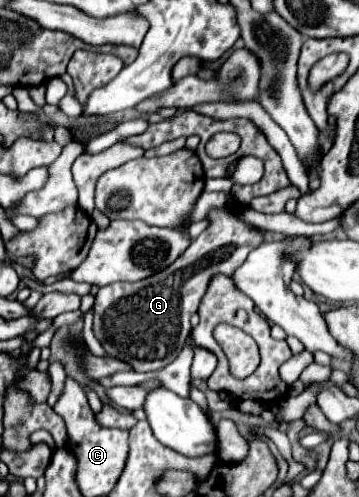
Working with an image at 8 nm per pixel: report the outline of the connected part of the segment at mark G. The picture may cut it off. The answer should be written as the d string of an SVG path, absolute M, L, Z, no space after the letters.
M235 201L229 207L227 205L213 207L207 213L207 221L209 221L207 229L187 247L187 251L171 267L167 267L165 271L159 271L157 275L143 279L143 281L135 281L135 283L117 281L117 283L111 283L111 285L105 285L99 289L99 293L95 297L93 333L101 341L101 345L107 353L111 353L117 359L123 359L135 371L157 371L177 359L177 355L185 347L185 339L191 333L189 319L193 313L197 313L211 279L217 273L233 275L235 269L241 267L241 263L245 263L247 255L255 247L259 247L265 239L265 233L261 229L255 229L247 221L243 223L243 211L245 211L245 205L239 205Z

